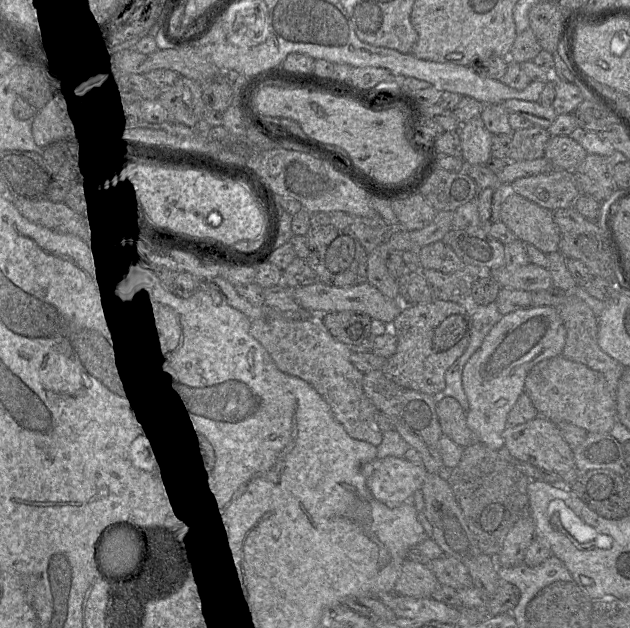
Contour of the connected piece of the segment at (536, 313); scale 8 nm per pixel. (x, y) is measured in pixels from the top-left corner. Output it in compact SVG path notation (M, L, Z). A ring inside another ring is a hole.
M551 306L516 310L503 315L492 327L462 371L462 385L469 402L466 421L476 441L495 451L504 447L502 433L510 410L524 392L527 373L538 362L560 356L565 340L566 329Z

